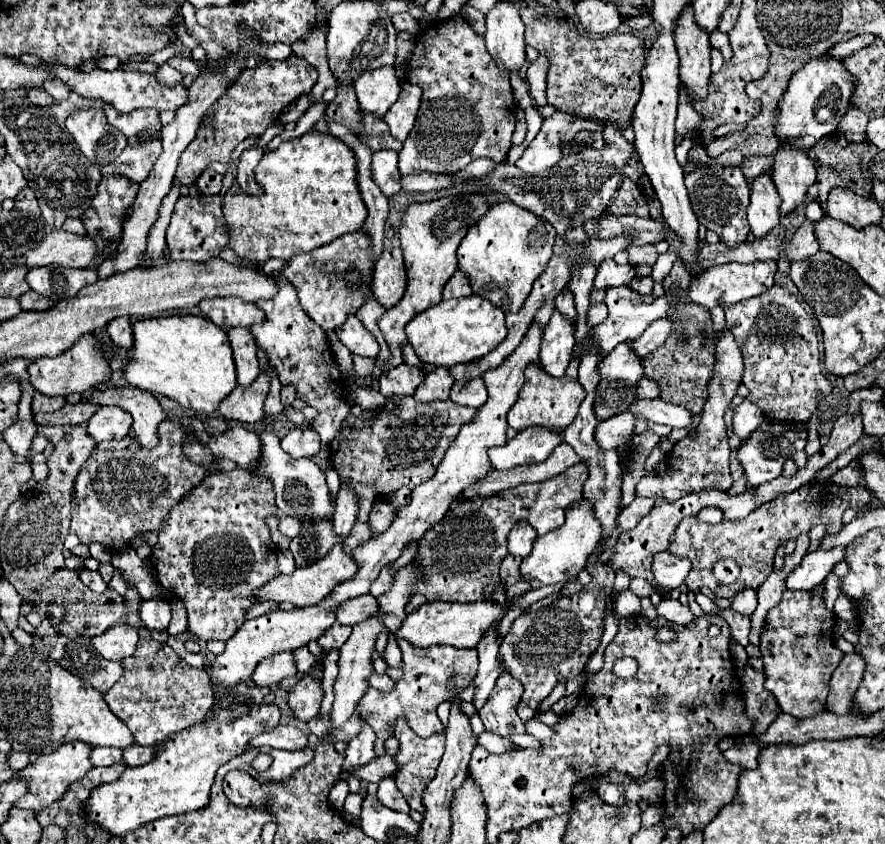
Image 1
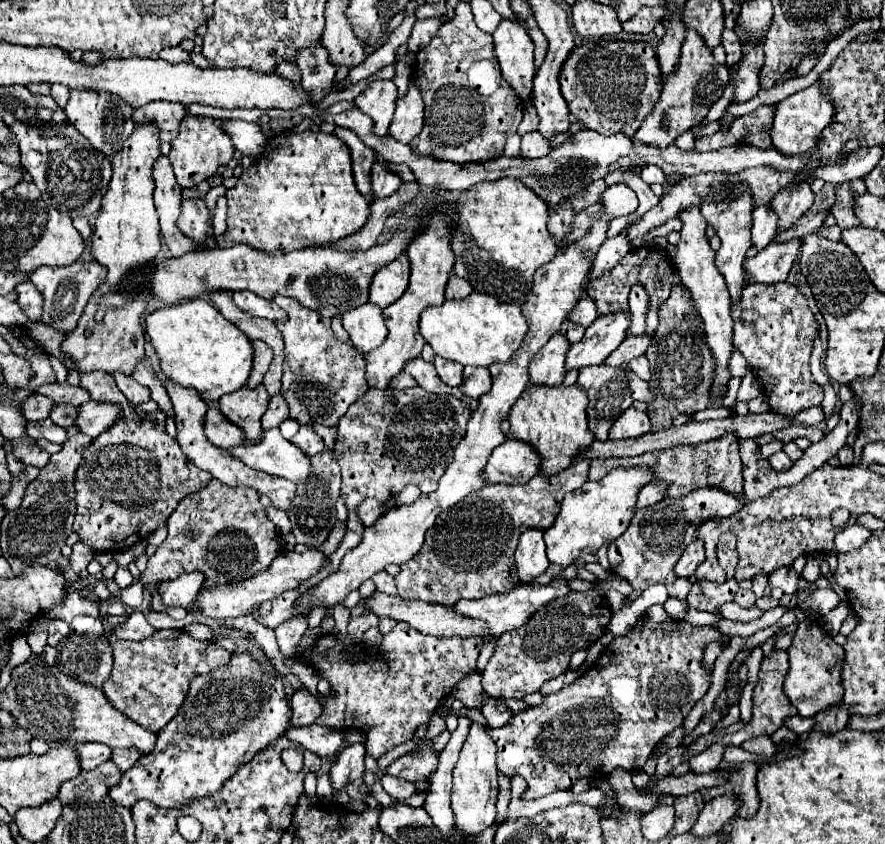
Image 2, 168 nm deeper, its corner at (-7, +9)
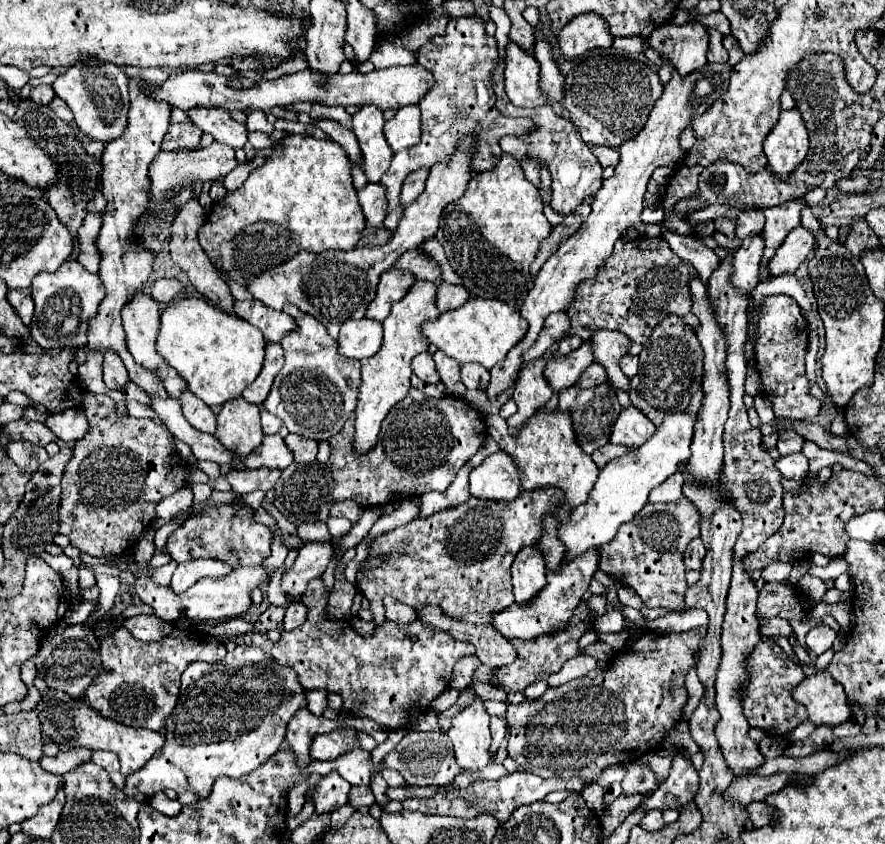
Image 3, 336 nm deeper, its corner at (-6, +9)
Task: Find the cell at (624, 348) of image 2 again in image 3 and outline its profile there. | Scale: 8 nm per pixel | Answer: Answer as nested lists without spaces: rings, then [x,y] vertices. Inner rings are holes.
[[[594,362],[594,364],[590,364],[590,368],[586,368],[586,372],[580,376],[578,384],[580,384],[580,388],[592,388],[592,386],[598,386],[598,384],[606,382],[606,378],[608,378],[606,368],[604,368],[602,364]]]

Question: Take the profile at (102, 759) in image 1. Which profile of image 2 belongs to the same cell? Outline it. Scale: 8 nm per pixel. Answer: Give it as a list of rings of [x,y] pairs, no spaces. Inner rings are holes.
[[[79,744],[75,752],[81,762],[81,770],[93,770],[95,766],[103,764],[111,756],[111,748],[103,744]]]

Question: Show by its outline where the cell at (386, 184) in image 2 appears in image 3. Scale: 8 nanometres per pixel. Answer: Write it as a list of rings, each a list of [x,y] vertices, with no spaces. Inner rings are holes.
[[[368,182],[364,188],[358,190],[358,200],[360,206],[366,214],[366,224],[368,226],[382,226],[388,210],[388,200],[386,200],[386,186],[372,184]]]

